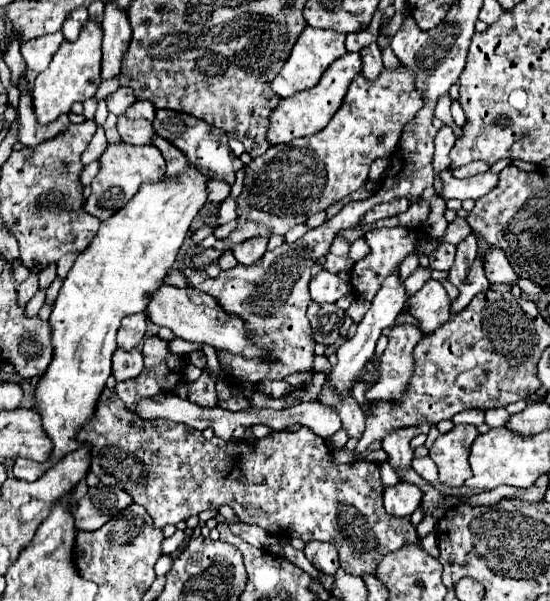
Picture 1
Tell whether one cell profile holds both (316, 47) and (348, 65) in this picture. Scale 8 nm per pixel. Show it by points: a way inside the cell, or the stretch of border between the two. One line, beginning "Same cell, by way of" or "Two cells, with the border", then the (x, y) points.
Two cells, with the border (291, 96), (316, 86), (321, 81), (325, 70), (328, 70), (329, 66), (337, 61), (337, 58), (342, 58), (348, 53)

